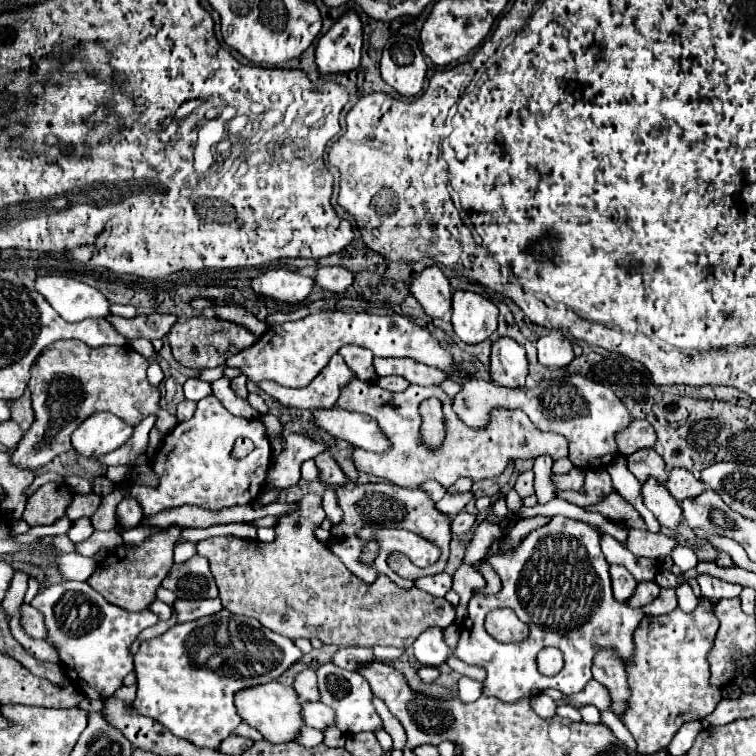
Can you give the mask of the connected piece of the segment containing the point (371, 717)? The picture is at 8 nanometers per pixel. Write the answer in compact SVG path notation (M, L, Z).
M325 664L317 670L319 676L319 692L321 692L321 702L331 706L337 714L337 728L343 734L357 734L357 732L375 732L377 728L383 726L379 714L375 712L375 706L371 702L373 692L363 676L359 672L349 672L343 670L335 664Z

